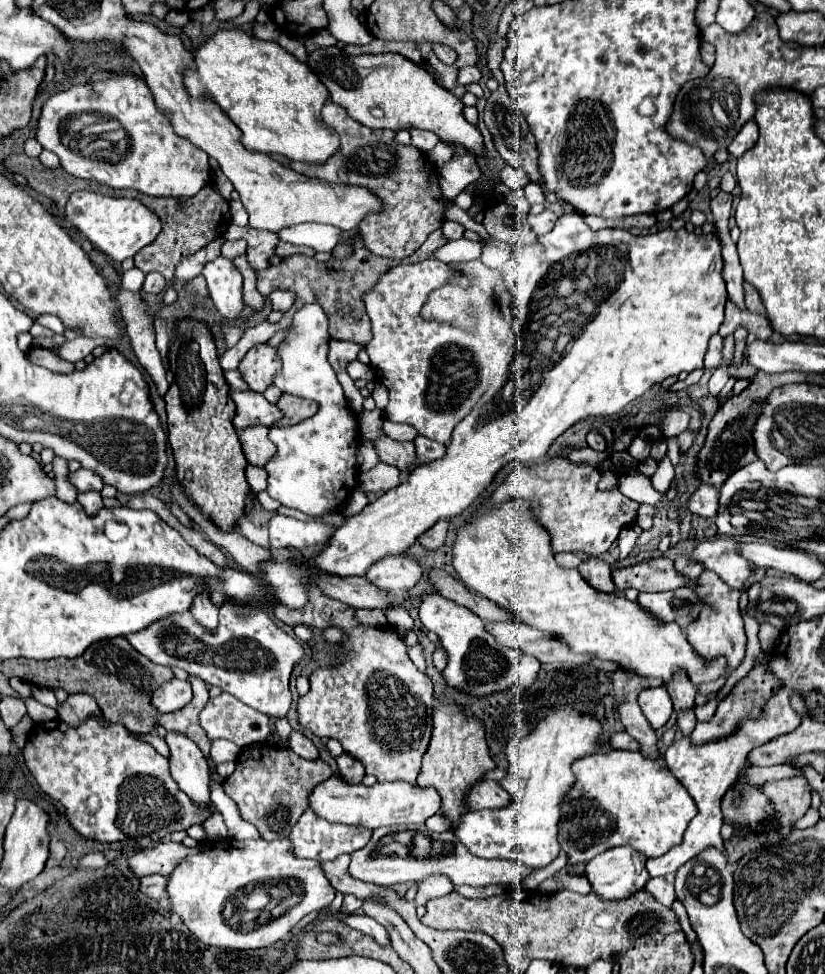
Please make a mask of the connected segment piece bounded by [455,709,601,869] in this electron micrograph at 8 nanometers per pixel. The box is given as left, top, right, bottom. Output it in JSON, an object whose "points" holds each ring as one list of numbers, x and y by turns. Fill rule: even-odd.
{"points":[[573,709,557,711,539,721,539,725,525,737,507,745,509,773,501,785,511,795,511,803,503,809,469,811,455,835,473,855,483,859,511,859,525,867,547,867,559,855,557,823,561,819,561,801,573,785,571,763,579,757,591,755,599,749,601,725]]}

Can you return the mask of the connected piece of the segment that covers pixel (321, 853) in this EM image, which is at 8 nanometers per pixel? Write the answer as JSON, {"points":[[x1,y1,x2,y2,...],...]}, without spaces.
{"points":[[307,809,297,825,293,827,291,835,289,835,289,841,293,843,293,849,295,849,295,855,301,857,301,859,315,859,315,861,333,861,337,859,341,853,353,853,361,847,365,847,371,839,371,831,365,829,365,827,359,827,359,825,333,825,333,823,327,823,325,819,317,817,311,809]]}

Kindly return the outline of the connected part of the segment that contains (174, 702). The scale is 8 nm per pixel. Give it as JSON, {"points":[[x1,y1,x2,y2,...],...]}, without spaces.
{"points":[[173,677,153,693,151,703,157,707,159,713,169,713,169,711,183,709,192,696,193,692,189,681,181,681,177,677]]}

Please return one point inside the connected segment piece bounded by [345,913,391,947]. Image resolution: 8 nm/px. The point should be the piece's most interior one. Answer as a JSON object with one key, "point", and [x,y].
{"point":[361,922]}

